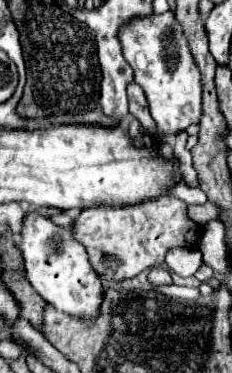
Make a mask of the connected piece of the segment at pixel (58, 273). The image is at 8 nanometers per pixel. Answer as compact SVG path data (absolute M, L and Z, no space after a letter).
M29 213L23 219L23 227L19 231L21 241L17 243L23 265L25 265L25 279L33 285L33 289L53 307L63 313L79 315L79 317L97 317L103 285L99 275L89 263L87 249L73 237L73 233L65 227L55 225L49 217L39 213Z

